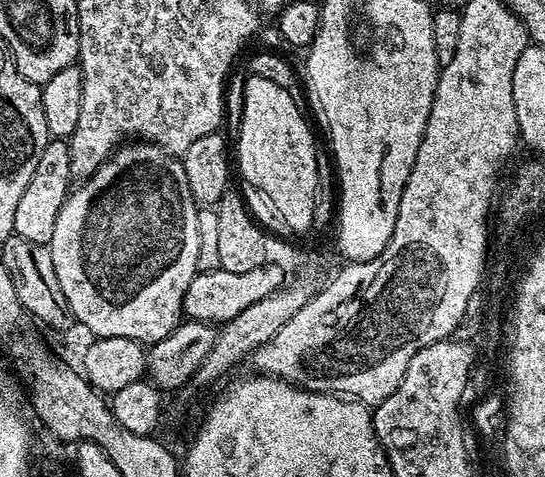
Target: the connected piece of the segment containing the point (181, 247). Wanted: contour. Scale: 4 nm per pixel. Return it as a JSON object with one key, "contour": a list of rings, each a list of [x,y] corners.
{"contour":[[[126,141],[121,144],[111,155],[102,162],[101,165],[95,167],[89,175],[81,180],[82,184],[75,186],[73,190],[67,194],[64,205],[60,209],[60,213],[56,217],[56,229],[52,229],[52,237],[48,244],[50,252],[52,253],[52,265],[56,268],[56,281],[60,281],[60,290],[64,292],[64,297],[68,297],[68,305],[72,309],[75,320],[79,324],[83,323],[88,330],[91,331],[91,336],[103,339],[104,337],[128,337],[132,341],[143,345],[152,343],[159,343],[164,341],[164,337],[168,337],[168,333],[172,333],[177,329],[178,324],[183,322],[184,312],[182,309],[182,302],[184,301],[184,293],[188,291],[188,285],[194,280],[194,276],[198,274],[198,258],[200,257],[200,229],[198,228],[198,213],[200,210],[199,204],[195,203],[192,197],[192,189],[188,189],[188,173],[184,173],[184,165],[181,158],[177,155],[169,155],[165,149],[158,147],[155,143],[147,143],[145,141]]]}

